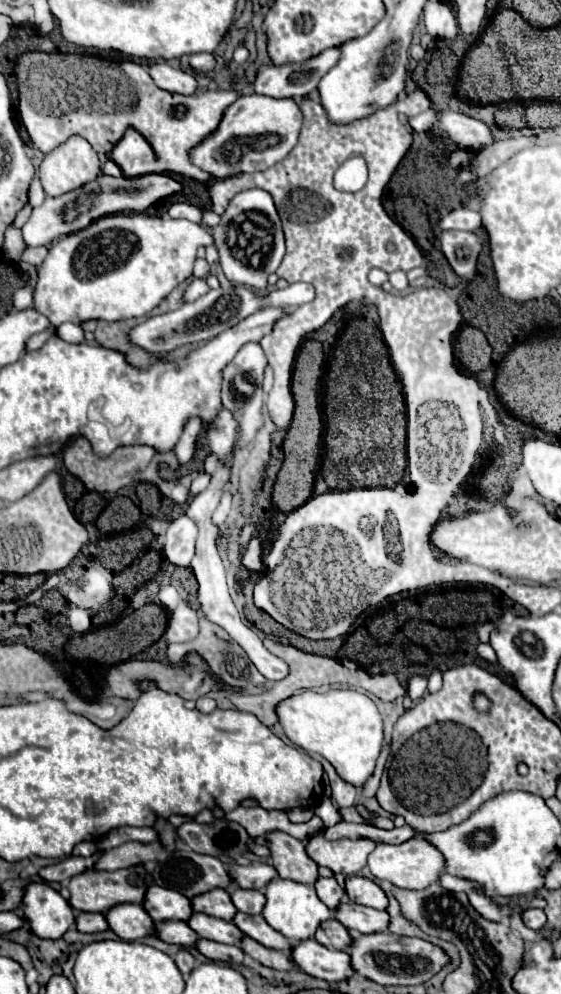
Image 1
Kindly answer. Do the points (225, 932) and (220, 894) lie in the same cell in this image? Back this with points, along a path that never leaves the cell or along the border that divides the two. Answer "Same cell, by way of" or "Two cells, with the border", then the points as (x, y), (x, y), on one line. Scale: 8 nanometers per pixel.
Two cells, with the border (194, 912), (205, 913), (205, 915), (210, 915), (211, 917), (218, 917), (219, 919), (224, 919), (225, 921), (232, 921)

